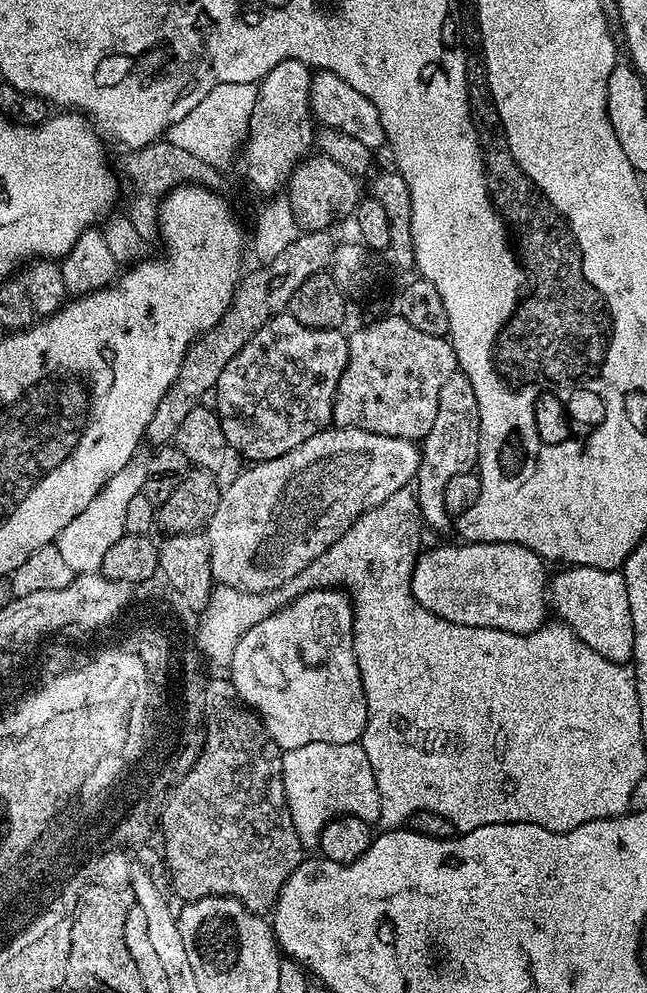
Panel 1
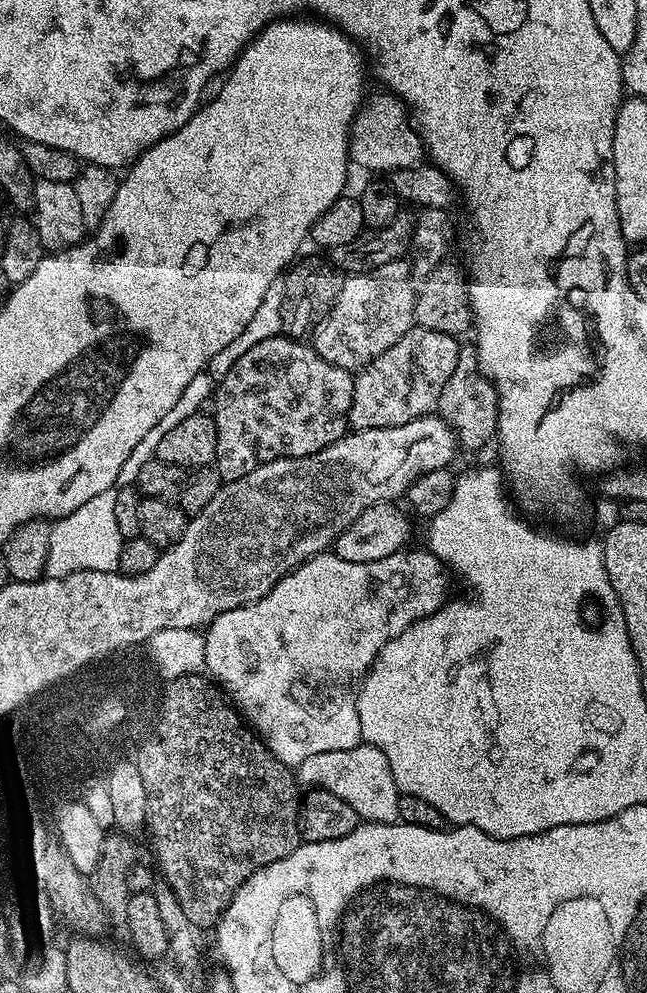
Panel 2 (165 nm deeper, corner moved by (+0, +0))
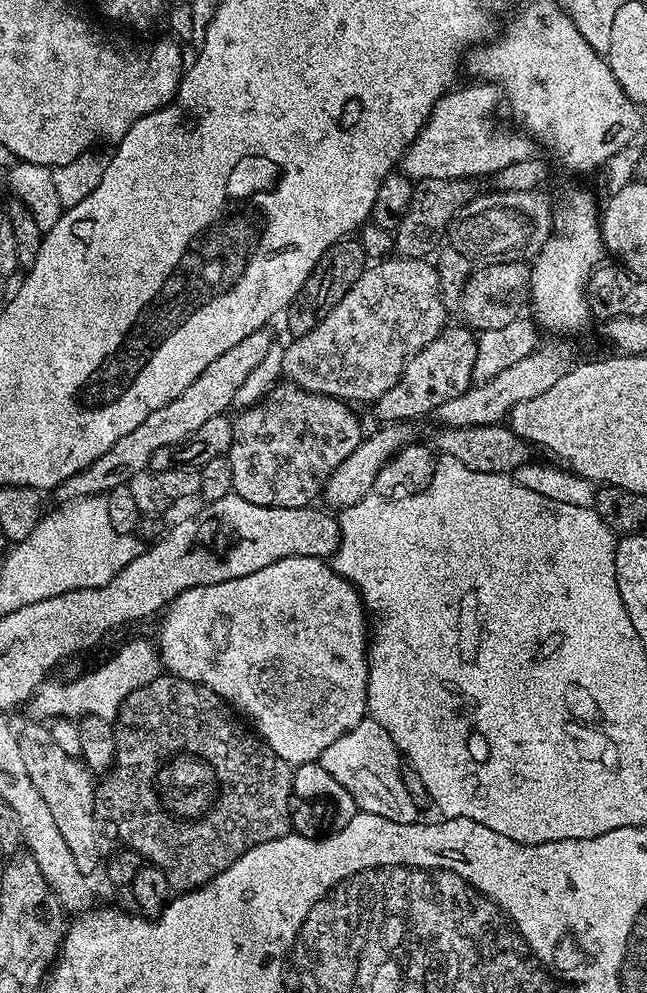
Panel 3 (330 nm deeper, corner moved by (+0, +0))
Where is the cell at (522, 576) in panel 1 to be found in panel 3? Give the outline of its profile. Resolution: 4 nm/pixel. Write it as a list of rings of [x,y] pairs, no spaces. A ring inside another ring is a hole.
[[[321,557],[282,558],[246,578],[191,588],[172,600],[162,619],[161,665],[171,675],[214,690],[288,764],[319,761],[330,742],[365,719],[370,624],[358,589]]]

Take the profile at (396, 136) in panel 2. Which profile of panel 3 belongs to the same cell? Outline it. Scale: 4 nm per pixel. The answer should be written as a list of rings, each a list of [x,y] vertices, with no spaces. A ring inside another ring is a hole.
[[[472,82],[469,88],[459,88],[445,92],[442,99],[433,106],[430,118],[424,123],[424,129],[418,134],[418,138],[404,151],[398,168],[409,180],[413,182],[426,178],[463,180],[477,178],[476,176],[491,178],[498,170],[502,170],[502,166],[533,159],[533,141],[523,131],[507,132],[492,121],[496,107],[502,104],[500,87],[487,82]]]

